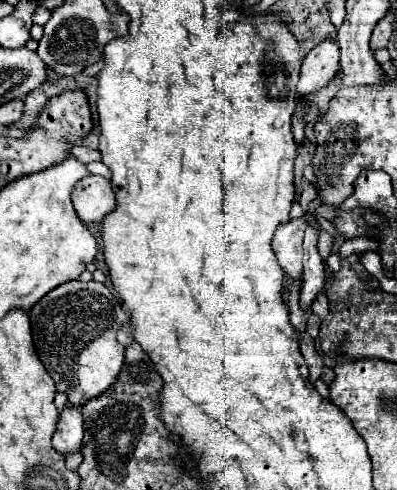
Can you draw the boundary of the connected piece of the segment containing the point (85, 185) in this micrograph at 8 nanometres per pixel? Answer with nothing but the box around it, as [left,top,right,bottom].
[72,175,116,223]

